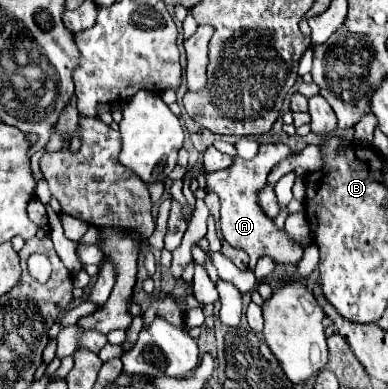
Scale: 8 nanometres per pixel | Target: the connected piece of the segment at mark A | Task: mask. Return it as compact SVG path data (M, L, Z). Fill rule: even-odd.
M268 143L260 145L260 151L252 159L242 159L242 157L232 157L232 165L222 169L222 171L206 171L206 189L214 191L220 197L220 229L224 239L236 247L244 249L250 257L252 267L256 261L264 255L272 257L276 263L284 265L296 265L300 261L300 245L292 243L286 235L286 231L276 229L274 221L268 219L262 209L258 207L256 193L266 185L266 177L272 171L272 167L282 161L284 157L290 155L290 147L284 143Z

